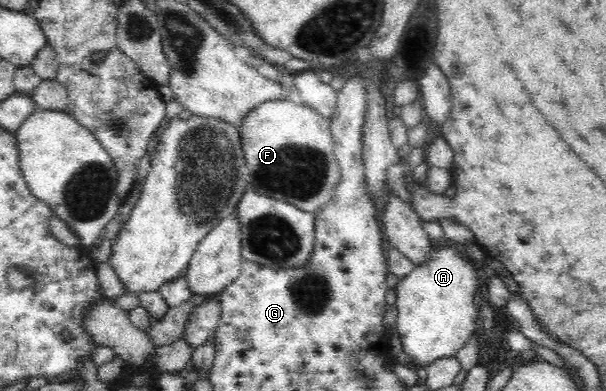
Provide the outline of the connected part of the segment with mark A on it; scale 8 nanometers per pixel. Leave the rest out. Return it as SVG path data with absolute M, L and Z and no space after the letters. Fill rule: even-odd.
M453 242L433 245L427 263L414 267L401 279L395 291L398 310L397 330L404 352L415 365L426 367L440 357L455 356L474 335L478 326L478 311L475 297L479 290L479 265L472 263Z

